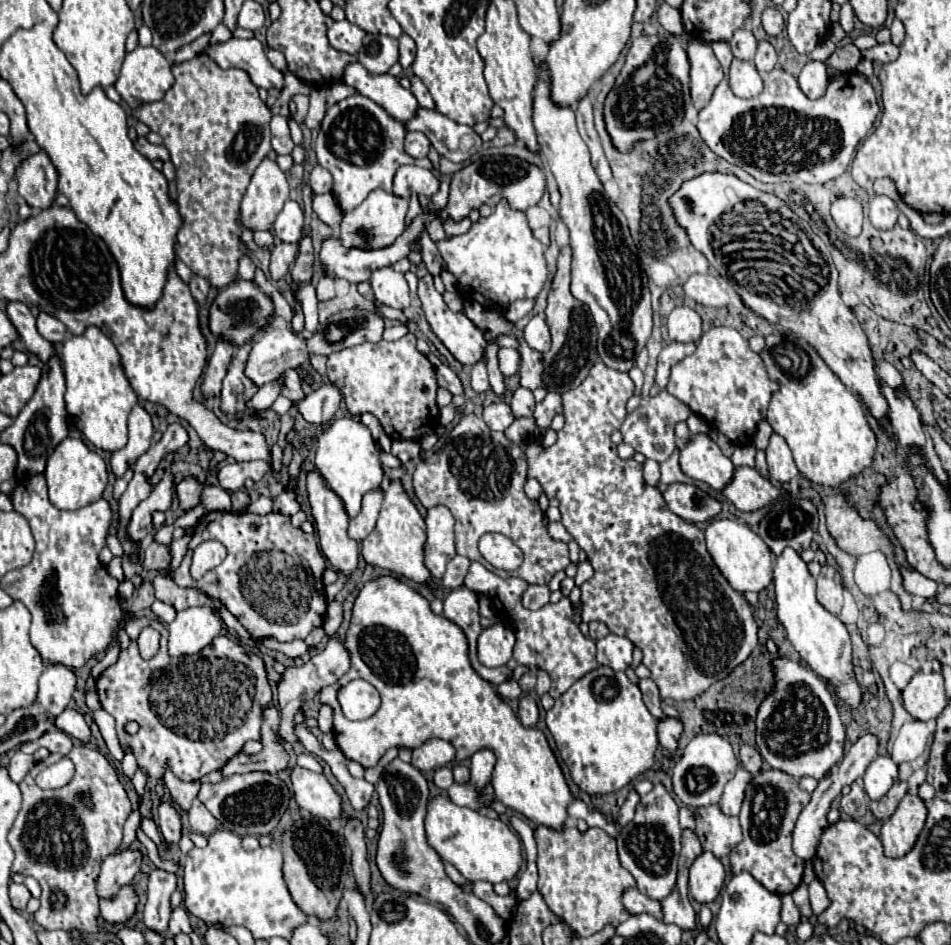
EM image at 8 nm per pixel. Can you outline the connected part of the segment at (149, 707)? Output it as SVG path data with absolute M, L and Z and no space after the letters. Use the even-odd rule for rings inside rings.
M130 618L124 624L124 630L132 644L128 650L120 652L118 662L106 668L96 680L96 692L102 708L116 720L116 734L122 748L132 748L138 766L150 778L160 780L166 768L170 768L184 782L200 780L202 776L220 770L248 740L260 740L260 714L254 706L258 700L264 710L272 699L256 696L258 674L264 674L264 666L258 656L246 652L244 646L230 638L214 640L202 652L184 656L184 662L184 658L168 654L168 630L156 618ZM144 626L152 626L162 634L160 650L150 660L144 660L136 646L136 638ZM226 680L232 680L234 698L218 696L218 686L226 686ZM128 720L136 720L140 724L136 736L124 732L124 724Z

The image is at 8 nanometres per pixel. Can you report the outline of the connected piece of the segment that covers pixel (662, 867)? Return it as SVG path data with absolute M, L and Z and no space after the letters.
M656 784L648 794L640 796L634 820L628 822L616 842L622 866L634 876L636 888L648 898L662 900L676 884L676 862L680 854L682 828L678 824L678 804L662 784Z

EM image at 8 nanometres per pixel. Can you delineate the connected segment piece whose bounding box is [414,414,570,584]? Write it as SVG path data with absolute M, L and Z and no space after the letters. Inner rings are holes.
M466 414L448 432L446 442L430 458L422 460L414 470L414 492L418 500L432 508L444 504L456 518L456 552L484 564L500 576L518 576L528 584L548 584L552 576L570 564L568 546L550 538L546 518L538 502L524 494L526 482L526 456L516 444L496 444L492 430L474 414ZM486 532L500 532L512 538L524 552L524 562L512 574L502 574L490 566L478 552L478 540Z

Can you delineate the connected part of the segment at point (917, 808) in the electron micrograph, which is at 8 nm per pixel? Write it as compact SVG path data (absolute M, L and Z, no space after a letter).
M906 794L898 804L896 812L892 814L892 818L886 820L880 830L880 840L884 844L886 856L900 858L908 854L914 848L918 834L924 828L924 822L926 822L926 806L922 798Z

